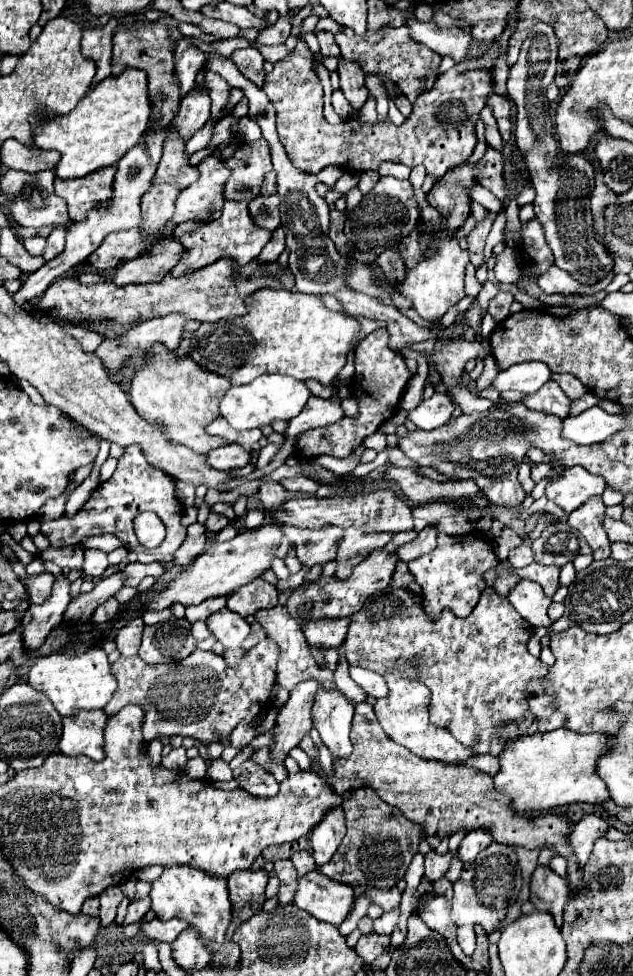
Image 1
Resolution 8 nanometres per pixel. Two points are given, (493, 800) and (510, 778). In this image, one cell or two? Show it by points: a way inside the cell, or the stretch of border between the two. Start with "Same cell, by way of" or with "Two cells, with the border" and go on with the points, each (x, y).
Two cells, with the border (493, 777), (496, 790), (512, 797), (511, 807), (517, 813), (527, 816), (547, 813)

